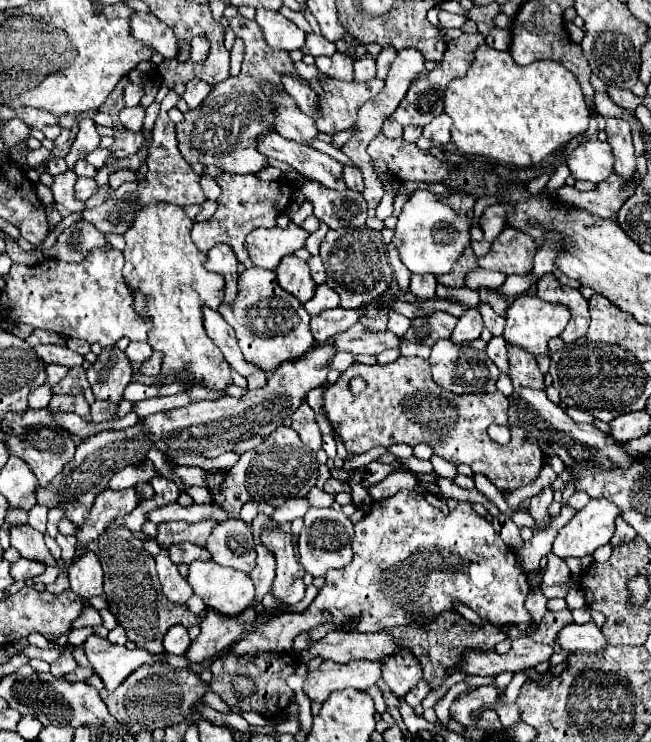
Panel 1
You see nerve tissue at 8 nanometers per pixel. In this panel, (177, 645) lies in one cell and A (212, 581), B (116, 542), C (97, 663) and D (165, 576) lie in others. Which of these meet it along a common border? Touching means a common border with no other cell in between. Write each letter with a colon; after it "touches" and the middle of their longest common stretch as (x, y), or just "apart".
A: apart
B: touches (166, 633)
C: touches (174, 654)
D: apart

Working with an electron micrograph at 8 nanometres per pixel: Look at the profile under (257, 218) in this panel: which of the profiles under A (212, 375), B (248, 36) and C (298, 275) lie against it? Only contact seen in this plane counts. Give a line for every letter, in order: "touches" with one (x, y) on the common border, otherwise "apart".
A: touches (194, 241)
B: touches (239, 173)
C: apart

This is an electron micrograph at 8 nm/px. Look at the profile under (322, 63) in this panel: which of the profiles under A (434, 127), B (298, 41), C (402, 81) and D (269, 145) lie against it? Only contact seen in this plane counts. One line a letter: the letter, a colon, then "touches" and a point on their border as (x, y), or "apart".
A: apart
B: apart
C: apart
D: apart

